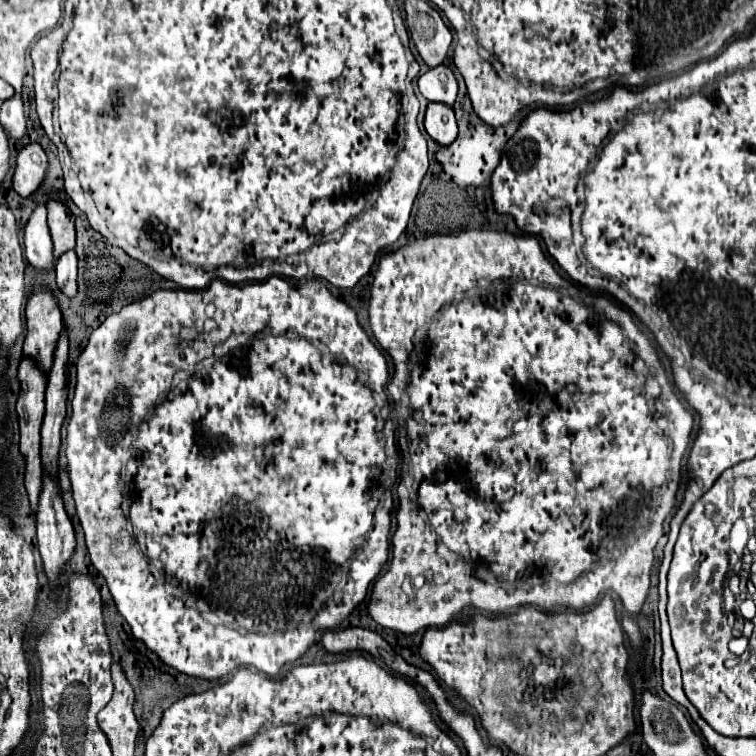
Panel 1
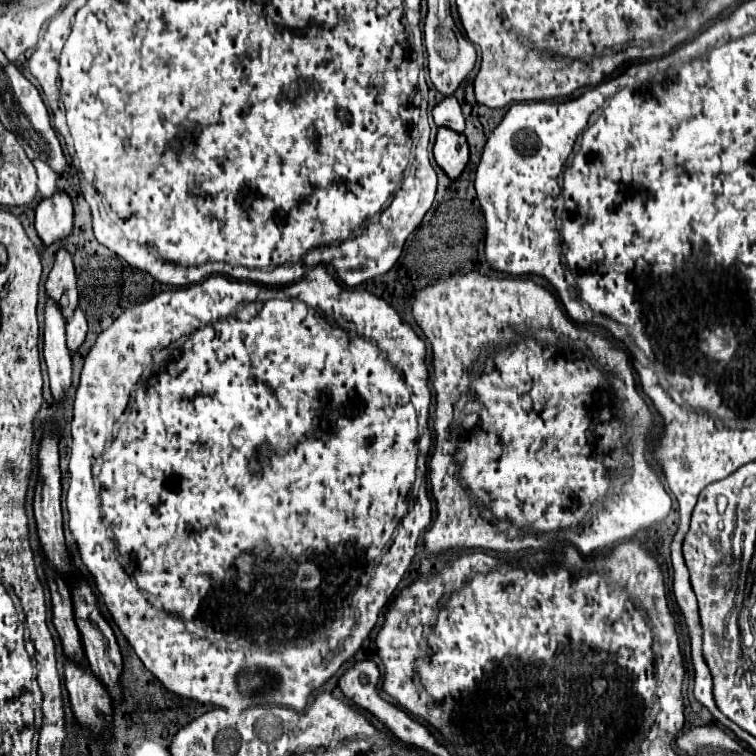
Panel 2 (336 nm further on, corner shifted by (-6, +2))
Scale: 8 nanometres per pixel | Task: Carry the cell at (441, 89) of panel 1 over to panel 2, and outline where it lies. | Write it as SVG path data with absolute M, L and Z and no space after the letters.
M445 97L435 109L433 109L433 119L437 127L447 127L453 129L455 133L465 131L465 117L461 113L461 107L455 97Z

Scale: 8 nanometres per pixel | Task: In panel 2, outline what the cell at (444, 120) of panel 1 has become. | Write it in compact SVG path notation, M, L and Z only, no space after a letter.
M439 129L437 141L433 147L437 165L447 173L449 179L459 179L467 161L469 161L469 145L463 133L455 133L451 129Z

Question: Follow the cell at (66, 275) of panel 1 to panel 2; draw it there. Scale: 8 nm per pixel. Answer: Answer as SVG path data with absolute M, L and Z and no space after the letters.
M77 307L75 315L71 317L71 321L67 323L67 349L73 355L79 345L85 341L85 333L87 333L87 319L83 315L83 311Z

